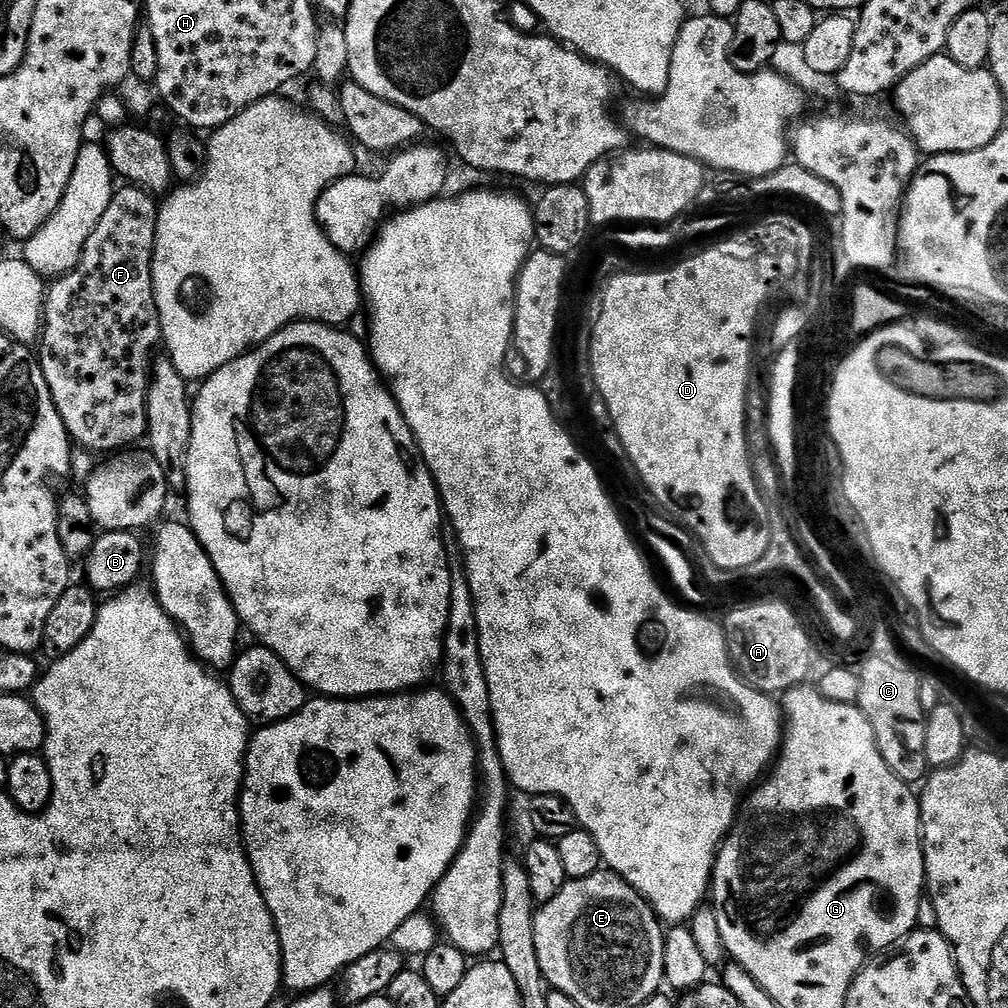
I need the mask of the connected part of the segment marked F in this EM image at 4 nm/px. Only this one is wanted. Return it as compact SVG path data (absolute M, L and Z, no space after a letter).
M135 186L113 191L106 214L86 238L80 261L64 276L57 276L44 293L44 315L38 337L40 369L50 386L58 414L77 449L89 454L115 454L131 449L147 433L147 390L152 378L156 347L162 344L156 286L152 278L152 255L156 249L158 200Z

